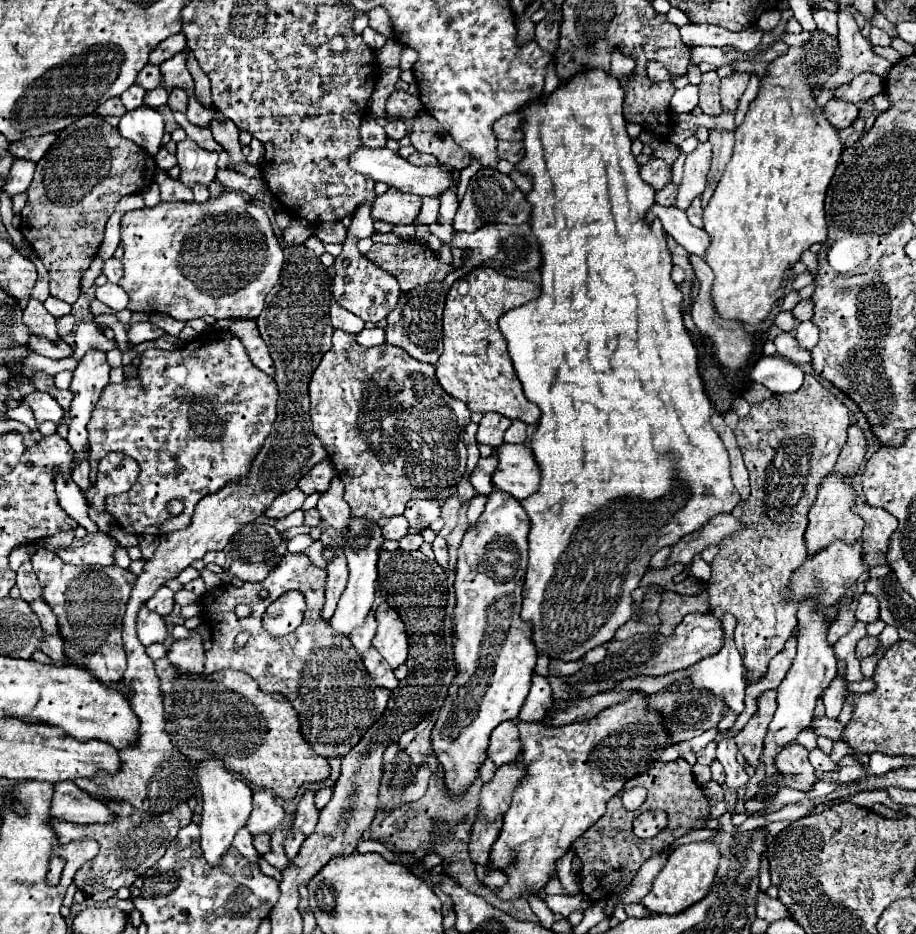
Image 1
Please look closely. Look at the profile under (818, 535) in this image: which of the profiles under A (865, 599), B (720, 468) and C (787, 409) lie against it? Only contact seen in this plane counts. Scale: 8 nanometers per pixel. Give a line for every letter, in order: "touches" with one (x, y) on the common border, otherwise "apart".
A: apart
B: apart
C: touches (808, 512)

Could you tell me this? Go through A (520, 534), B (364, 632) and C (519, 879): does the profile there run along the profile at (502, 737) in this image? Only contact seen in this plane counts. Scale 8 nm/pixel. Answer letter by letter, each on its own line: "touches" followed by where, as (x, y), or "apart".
A: touches (491, 733)
B: apart
C: touches (519, 737)

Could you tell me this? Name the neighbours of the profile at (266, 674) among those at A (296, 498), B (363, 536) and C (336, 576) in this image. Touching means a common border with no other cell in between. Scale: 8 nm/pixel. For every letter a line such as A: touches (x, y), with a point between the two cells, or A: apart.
A: apart
B: touches (335, 631)
C: touches (324, 598)

